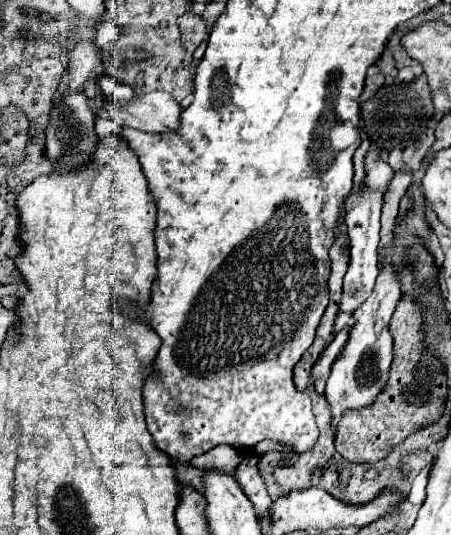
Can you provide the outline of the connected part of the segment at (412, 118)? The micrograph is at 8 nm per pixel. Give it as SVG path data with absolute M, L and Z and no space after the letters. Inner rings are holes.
M420 75L410 83L384 85L368 101L360 105L360 113L364 119L364 131L378 149L382 151L392 151L392 147L406 149L420 135L424 135L424 121L432 119L434 115L434 105L432 105L426 75Z

